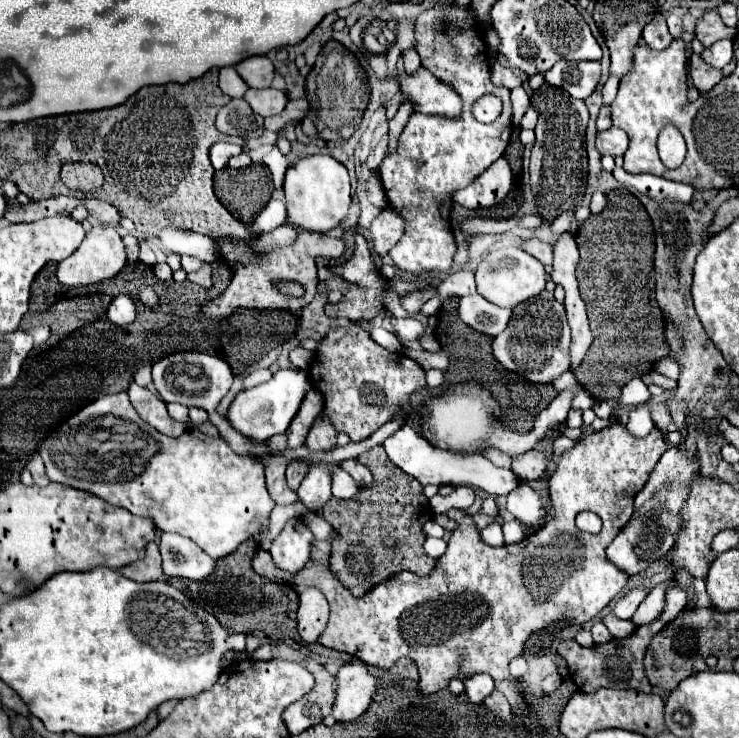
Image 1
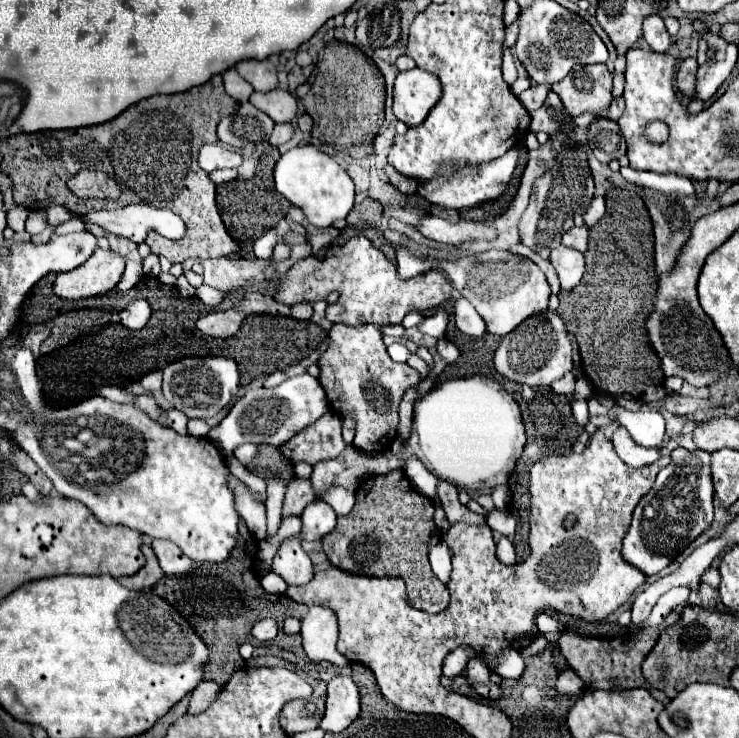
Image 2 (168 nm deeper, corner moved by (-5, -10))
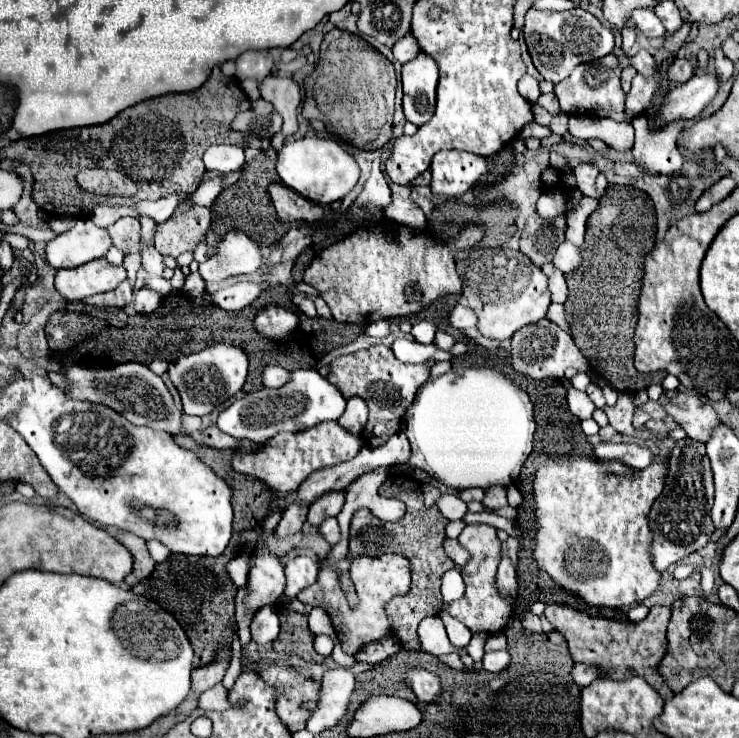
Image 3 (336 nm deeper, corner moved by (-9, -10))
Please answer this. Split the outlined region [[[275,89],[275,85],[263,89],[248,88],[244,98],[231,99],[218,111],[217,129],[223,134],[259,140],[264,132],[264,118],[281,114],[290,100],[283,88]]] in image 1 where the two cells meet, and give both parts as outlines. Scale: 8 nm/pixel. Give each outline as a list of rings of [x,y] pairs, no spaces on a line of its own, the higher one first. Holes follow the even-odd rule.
[[[275,85],[263,89],[248,88],[244,99],[251,106],[252,111],[263,119],[277,116],[283,112],[290,99],[283,88],[281,90],[275,89]]]
[[[244,98],[231,99],[226,106],[222,106],[215,124],[223,134],[250,141],[253,141],[252,138],[259,140],[264,132],[263,117],[256,115]]]

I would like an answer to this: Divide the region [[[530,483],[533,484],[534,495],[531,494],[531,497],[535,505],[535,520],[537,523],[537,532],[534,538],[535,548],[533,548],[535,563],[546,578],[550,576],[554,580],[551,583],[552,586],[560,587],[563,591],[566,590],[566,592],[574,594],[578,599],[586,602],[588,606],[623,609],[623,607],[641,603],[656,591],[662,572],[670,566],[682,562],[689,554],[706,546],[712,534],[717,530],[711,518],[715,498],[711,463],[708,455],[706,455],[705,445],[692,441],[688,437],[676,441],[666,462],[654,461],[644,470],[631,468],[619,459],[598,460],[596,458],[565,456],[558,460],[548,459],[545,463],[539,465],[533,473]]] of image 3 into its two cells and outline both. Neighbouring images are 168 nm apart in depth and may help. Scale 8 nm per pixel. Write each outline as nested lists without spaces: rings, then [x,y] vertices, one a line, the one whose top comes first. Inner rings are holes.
[[[688,437],[677,440],[666,462],[669,469],[664,488],[648,514],[652,534],[652,565],[661,573],[706,546],[717,530],[711,518],[715,487],[705,445]]]
[[[565,456],[561,459],[548,459],[545,463],[539,465],[532,475],[529,484],[533,484],[534,495],[531,494],[535,505],[535,520],[537,523],[537,532],[535,535],[535,548],[533,548],[533,557],[537,567],[543,572],[544,576],[550,576],[554,580],[552,586],[560,587],[570,594],[574,594],[578,599],[586,602],[588,606],[602,608],[623,609],[623,607],[637,605],[641,601],[651,596],[656,591],[659,580],[661,580],[661,572],[658,572],[652,565],[652,534],[649,529],[648,514],[655,502],[660,496],[665,485],[669,467],[667,462],[654,461],[648,468],[637,470],[622,463],[619,459],[598,460],[579,456]]]

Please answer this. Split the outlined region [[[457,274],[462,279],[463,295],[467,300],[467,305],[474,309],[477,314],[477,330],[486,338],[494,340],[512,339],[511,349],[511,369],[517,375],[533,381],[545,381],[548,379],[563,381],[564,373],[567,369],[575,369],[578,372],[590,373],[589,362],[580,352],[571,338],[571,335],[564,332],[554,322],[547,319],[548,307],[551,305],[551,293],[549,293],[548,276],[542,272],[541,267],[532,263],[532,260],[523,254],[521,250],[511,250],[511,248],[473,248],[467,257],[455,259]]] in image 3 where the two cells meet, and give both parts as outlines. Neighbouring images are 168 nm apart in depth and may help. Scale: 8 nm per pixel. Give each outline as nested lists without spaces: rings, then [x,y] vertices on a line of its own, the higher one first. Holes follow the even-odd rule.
[[[476,247],[467,257],[455,259],[455,268],[462,279],[461,295],[476,312],[477,330],[486,338],[511,339],[523,326],[547,318],[551,305],[548,276],[521,250]]]
[[[544,318],[536,323],[523,326],[512,335],[511,349],[511,369],[517,375],[533,381],[545,381],[548,379],[563,381],[564,373],[567,369],[575,369],[578,372],[590,373],[589,362],[580,352],[571,338],[571,335],[564,332],[554,322]]]

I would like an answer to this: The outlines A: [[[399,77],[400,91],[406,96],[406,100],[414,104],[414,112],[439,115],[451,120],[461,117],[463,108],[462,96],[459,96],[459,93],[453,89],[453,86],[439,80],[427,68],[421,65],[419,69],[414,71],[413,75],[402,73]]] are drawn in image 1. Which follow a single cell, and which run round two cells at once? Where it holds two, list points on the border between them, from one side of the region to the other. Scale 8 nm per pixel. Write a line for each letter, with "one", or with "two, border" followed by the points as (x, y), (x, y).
A: one

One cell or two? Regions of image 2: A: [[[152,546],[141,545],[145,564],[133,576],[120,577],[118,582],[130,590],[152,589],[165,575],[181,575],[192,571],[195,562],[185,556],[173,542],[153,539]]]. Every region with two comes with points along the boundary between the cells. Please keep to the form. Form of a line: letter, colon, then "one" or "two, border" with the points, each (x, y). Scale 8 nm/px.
A: two, border (151, 547), (152, 553), (164, 575)

